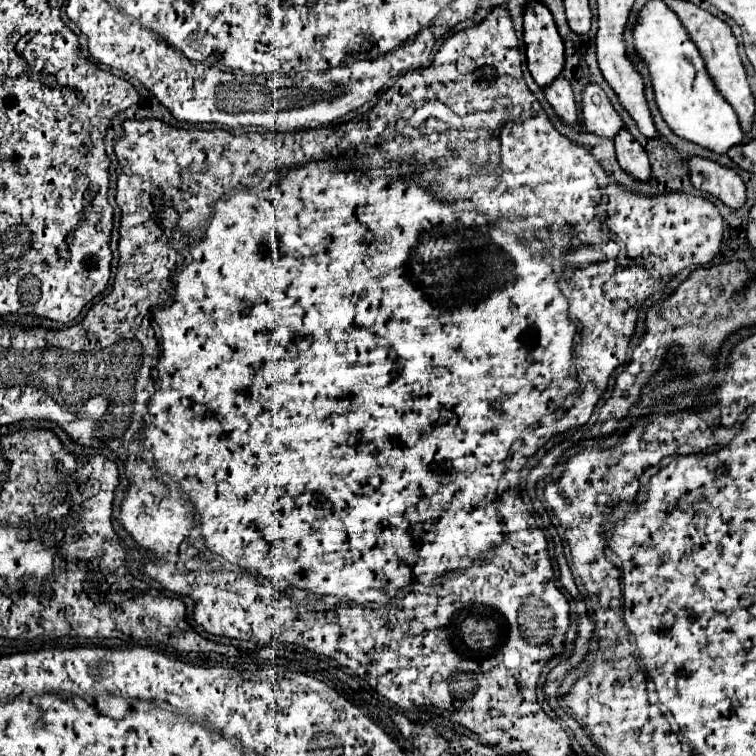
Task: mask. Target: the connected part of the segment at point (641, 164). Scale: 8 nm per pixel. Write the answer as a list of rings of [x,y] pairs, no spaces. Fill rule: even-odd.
[[[623,128],[615,136],[615,150],[617,150],[617,162],[619,166],[633,176],[639,182],[649,182],[651,180],[651,166],[645,150],[641,144]]]

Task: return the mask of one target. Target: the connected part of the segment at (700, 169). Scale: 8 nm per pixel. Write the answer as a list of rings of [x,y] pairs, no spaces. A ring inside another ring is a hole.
[[[697,156],[689,158],[687,168],[697,190],[709,192],[731,210],[739,210],[745,204],[745,184],[735,170]]]

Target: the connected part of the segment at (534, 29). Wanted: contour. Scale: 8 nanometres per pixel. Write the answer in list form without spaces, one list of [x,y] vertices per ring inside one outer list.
[[[531,2],[525,12],[527,68],[537,86],[549,86],[563,72],[563,40],[547,6]]]

